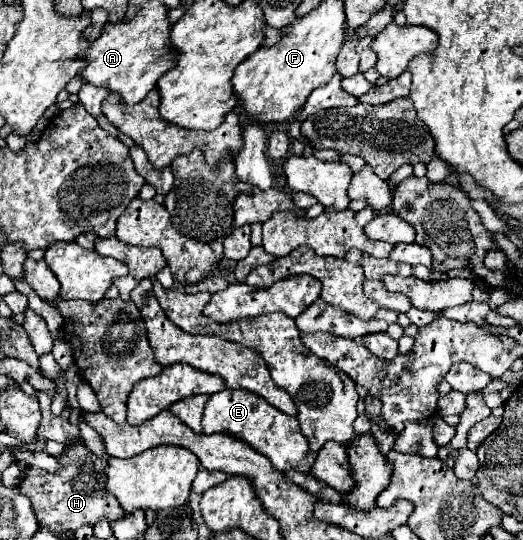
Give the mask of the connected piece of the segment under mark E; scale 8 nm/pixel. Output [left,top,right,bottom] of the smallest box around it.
[203,390,315,472]

